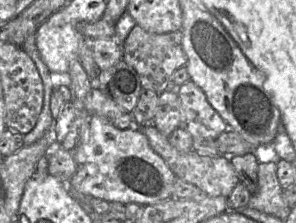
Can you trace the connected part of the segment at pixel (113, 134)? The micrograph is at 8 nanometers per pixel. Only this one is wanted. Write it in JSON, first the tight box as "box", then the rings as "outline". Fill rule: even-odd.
{"box":[67,114,176,205],"outline":[[[91,114],[89,137],[76,150],[70,150],[76,161],[76,172],[67,184],[69,189],[82,192],[85,195],[104,199],[108,202],[117,201],[123,204],[138,203],[146,205],[173,198],[173,188],[176,175],[168,167],[164,159],[151,147],[147,136],[140,130],[131,128],[119,129],[97,114]],[[83,164],[94,164],[97,167],[95,175],[87,173]]]}

